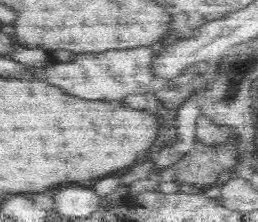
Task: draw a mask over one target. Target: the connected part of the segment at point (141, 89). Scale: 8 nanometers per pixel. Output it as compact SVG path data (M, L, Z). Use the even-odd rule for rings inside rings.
M135 47L129 51L104 51L97 55L77 54L77 59L70 62L54 60L51 67L31 67L29 72L35 71L39 79L47 79L69 95L81 99L120 100L128 95L143 95L149 91L151 81L155 78L152 72L154 55L151 47Z

